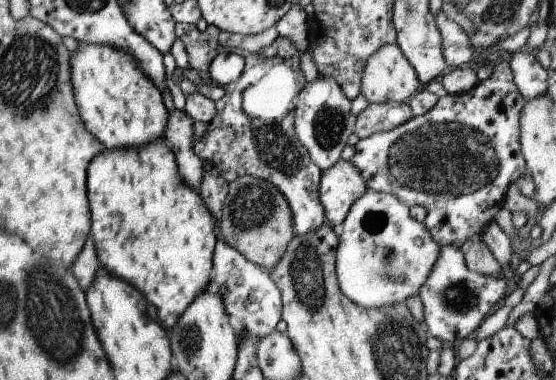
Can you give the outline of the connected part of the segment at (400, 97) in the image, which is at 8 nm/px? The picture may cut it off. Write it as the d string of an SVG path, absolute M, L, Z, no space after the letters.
M397 42L388 45L382 45L376 53L373 53L364 66L361 77L360 92L368 103L386 103L396 102L402 103L408 101L412 95L418 92L421 83L414 71L412 65Z

